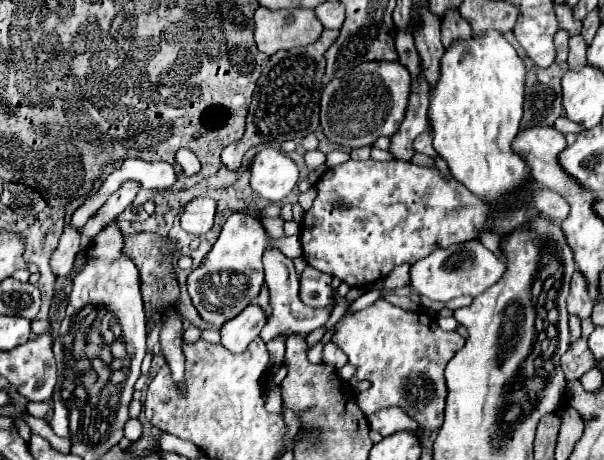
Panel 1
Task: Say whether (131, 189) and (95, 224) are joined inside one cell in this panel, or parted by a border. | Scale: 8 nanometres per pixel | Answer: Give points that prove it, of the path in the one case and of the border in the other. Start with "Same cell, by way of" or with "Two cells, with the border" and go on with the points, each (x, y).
Same cell, by way of (118, 206)

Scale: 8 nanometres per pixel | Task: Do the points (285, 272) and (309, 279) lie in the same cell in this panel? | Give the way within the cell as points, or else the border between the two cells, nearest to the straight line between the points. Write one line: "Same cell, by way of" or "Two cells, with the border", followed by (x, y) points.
Two cells, with the border (299, 273), (298, 287), (300, 300), (306, 306), (311, 306), (312, 308), (333, 307)

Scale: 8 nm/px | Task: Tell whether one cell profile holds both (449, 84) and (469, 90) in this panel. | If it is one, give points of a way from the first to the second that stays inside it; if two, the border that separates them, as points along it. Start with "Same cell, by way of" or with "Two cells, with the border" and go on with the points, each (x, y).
Same cell, by way of (450, 83)

